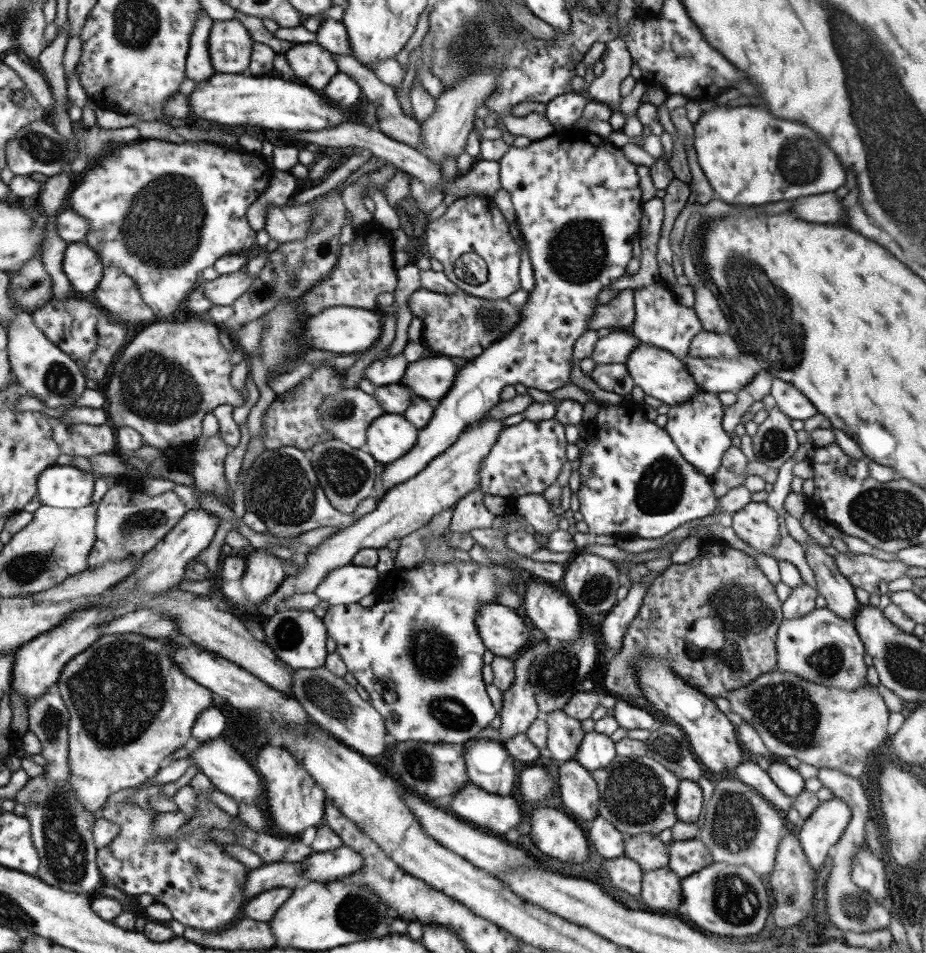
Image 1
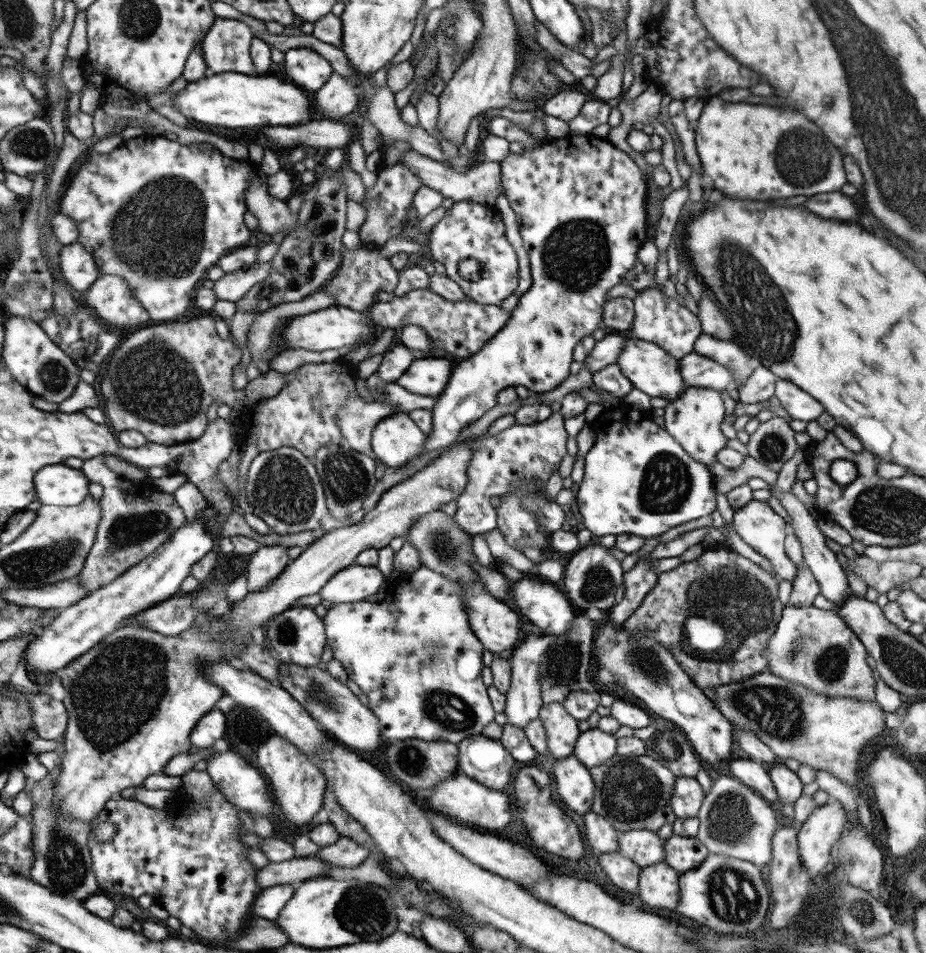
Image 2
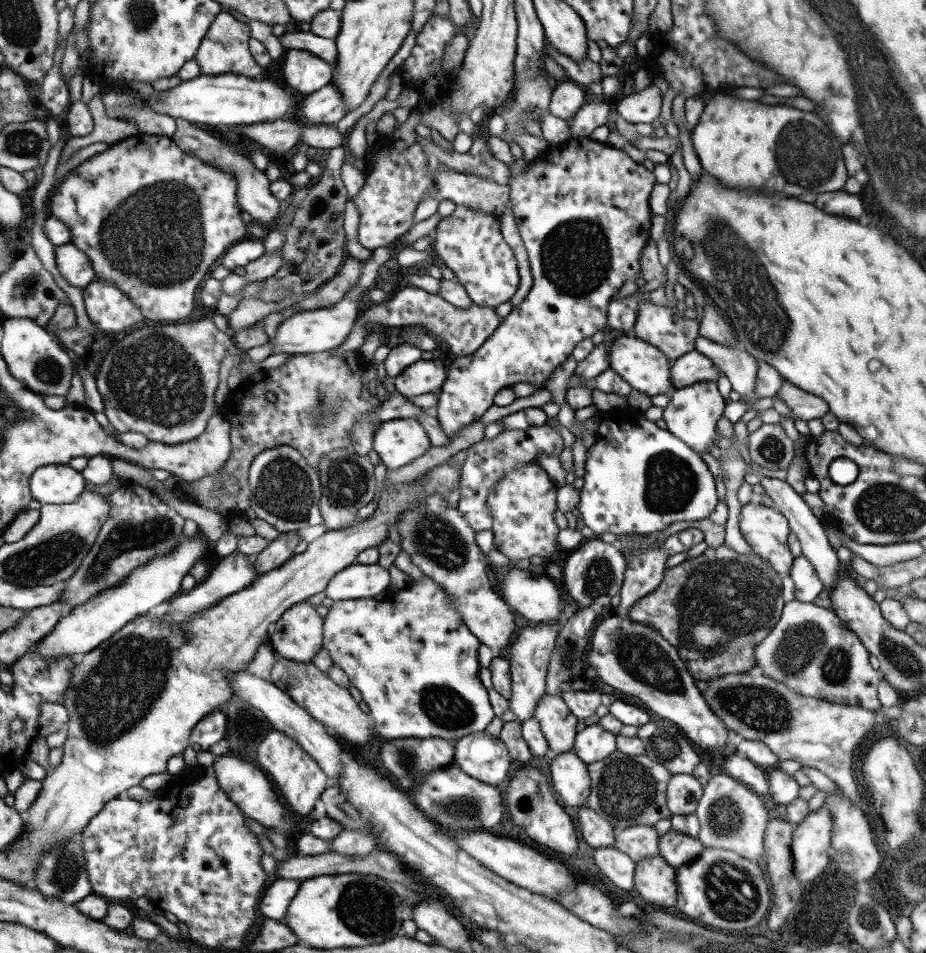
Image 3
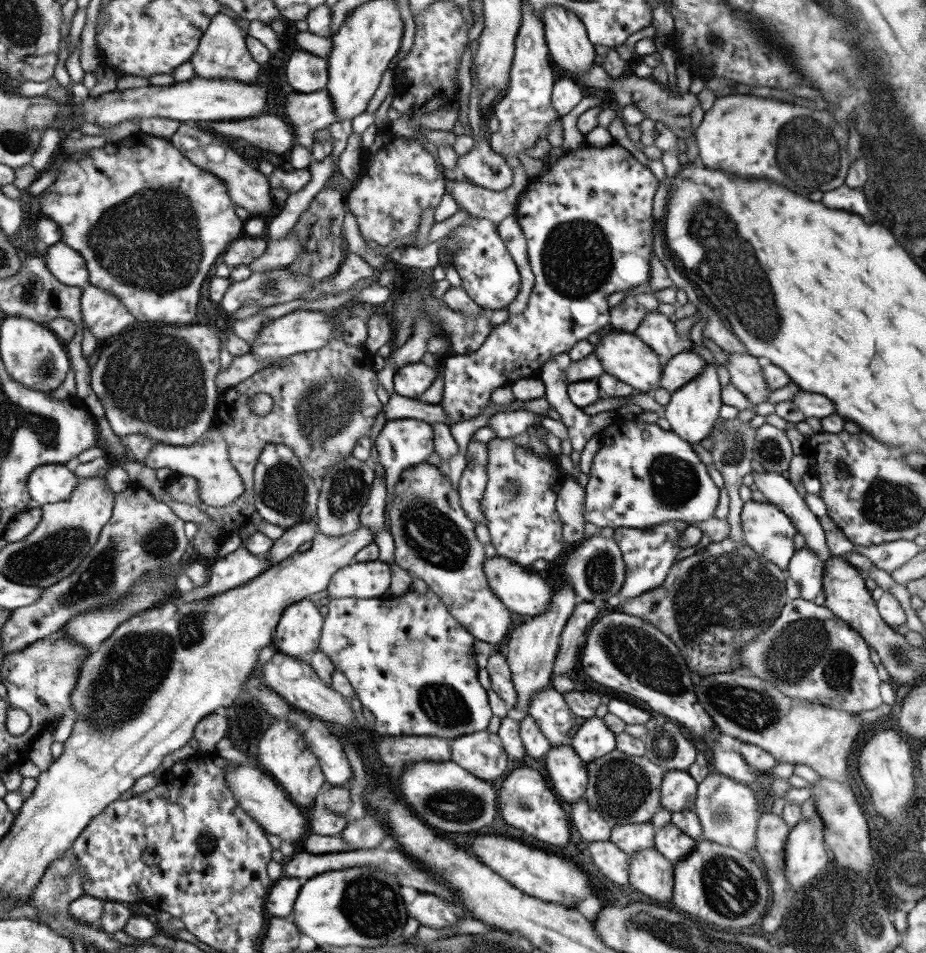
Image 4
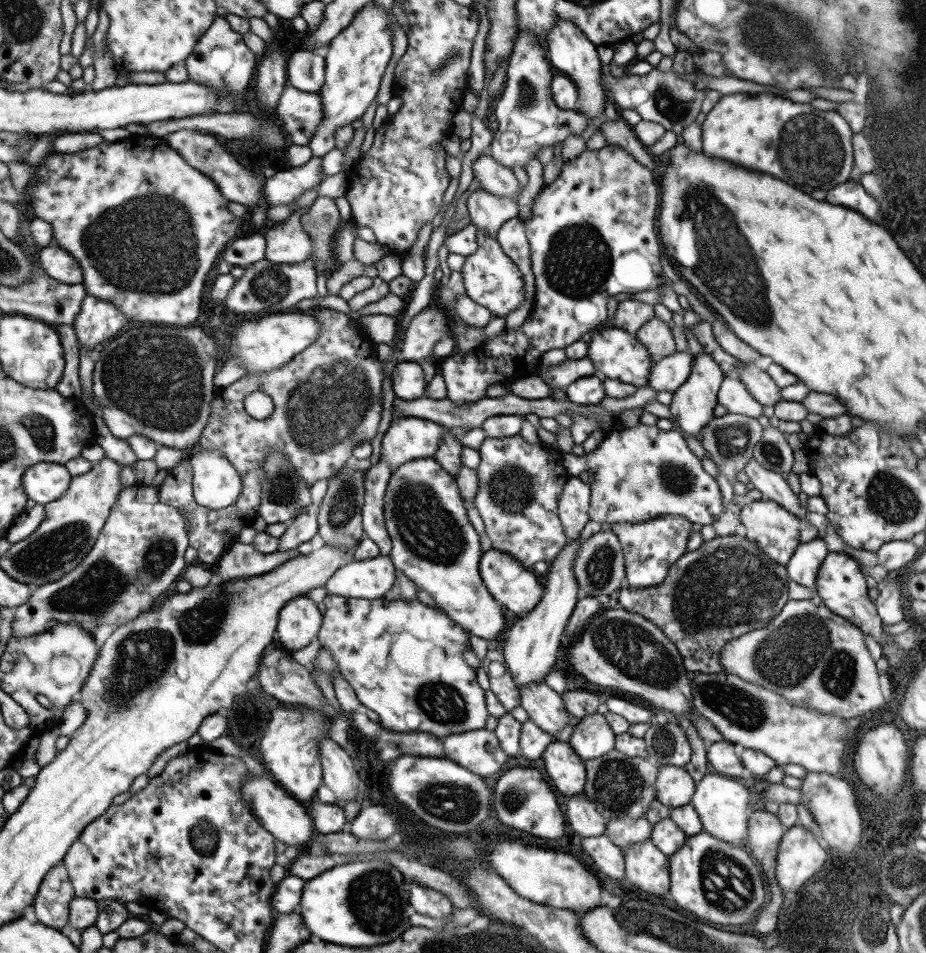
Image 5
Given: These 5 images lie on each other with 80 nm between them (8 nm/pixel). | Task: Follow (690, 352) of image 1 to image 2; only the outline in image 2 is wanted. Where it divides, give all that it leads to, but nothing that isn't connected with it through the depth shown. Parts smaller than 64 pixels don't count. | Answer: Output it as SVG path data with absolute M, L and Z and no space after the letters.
M701 333L694 340L692 351L728 368L734 382L733 387L737 389L742 387L752 373L752 368L748 365L750 356L730 340L719 340Z

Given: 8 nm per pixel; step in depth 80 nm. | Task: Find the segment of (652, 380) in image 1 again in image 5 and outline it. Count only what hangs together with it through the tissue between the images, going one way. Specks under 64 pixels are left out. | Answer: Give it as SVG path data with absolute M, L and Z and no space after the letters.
M611 325L595 330L587 343L586 357L593 363L597 375L619 382L629 383L636 387L645 387L653 360L647 349L627 331Z

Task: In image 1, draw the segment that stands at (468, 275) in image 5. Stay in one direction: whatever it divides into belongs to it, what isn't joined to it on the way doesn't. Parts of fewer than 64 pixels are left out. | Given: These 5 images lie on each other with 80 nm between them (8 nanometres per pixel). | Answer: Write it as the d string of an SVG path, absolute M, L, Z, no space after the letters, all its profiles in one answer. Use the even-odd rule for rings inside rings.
M469 195L455 199L446 211L437 219L427 224L425 229L425 248L429 258L435 258L442 264L441 271L458 290L462 290L471 296L485 300L497 300L507 298L520 289L518 279L519 249L513 242L507 223L499 212L494 201L486 195ZM475 252L479 258L485 261L487 267L486 281L470 285L455 277L453 262L465 254Z

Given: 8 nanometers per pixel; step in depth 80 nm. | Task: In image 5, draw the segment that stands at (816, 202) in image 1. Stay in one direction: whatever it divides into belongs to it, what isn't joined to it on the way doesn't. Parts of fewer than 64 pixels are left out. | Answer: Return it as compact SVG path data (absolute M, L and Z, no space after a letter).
M846 181L830 188L825 200L829 204L839 204L839 206L855 210L855 212L863 214L867 220L872 219L878 210L877 201L865 193L859 183L853 184L853 182Z

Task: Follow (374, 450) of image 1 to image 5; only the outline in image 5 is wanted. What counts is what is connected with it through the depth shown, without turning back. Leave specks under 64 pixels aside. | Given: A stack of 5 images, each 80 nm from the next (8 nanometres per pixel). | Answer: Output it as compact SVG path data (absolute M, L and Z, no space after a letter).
M402 416L399 420L391 420L380 441L381 459L388 462L392 471L404 462L432 457L443 435L444 427L430 420L412 416Z

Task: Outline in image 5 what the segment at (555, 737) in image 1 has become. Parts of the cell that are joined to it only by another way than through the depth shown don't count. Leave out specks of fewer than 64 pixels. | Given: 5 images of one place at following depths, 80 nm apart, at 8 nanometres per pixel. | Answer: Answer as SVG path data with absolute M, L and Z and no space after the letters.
M544 682L525 685L517 689L519 693L519 706L528 714L528 720L536 724L543 732L550 734L553 740L555 740L554 735L567 724L567 719L570 717L570 714L563 708L560 694L547 687Z

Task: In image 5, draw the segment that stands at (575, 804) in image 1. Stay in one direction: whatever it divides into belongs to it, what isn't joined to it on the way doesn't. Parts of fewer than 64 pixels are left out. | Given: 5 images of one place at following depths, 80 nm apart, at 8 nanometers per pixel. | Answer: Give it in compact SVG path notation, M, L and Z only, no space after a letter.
M552 740L540 758L555 790L565 796L581 794L586 781L584 764L568 743Z

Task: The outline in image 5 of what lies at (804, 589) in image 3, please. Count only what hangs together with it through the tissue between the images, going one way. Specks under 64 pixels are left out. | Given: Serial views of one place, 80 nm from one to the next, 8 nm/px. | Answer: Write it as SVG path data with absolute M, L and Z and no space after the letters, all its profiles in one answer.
M822 539L799 544L784 566L788 580L806 587L814 595L817 569L827 554L827 546Z

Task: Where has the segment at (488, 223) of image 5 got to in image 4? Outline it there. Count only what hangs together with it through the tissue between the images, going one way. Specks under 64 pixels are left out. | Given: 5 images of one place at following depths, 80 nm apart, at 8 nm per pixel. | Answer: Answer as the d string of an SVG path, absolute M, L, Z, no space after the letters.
M523 168L515 170L514 175L515 178L509 189L499 192L473 185L463 180L464 178L459 174L453 181L445 178L443 190L451 193L458 206L473 218L486 218L497 225L503 217L511 216L516 212L520 192L527 185L528 179Z

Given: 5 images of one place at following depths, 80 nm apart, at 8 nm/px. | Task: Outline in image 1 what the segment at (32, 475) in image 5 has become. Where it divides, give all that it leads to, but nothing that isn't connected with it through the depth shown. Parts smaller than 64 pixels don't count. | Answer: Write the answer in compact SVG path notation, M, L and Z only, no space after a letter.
M51 465L38 480L38 498L42 505L57 508L83 508L94 504L96 475L75 465Z

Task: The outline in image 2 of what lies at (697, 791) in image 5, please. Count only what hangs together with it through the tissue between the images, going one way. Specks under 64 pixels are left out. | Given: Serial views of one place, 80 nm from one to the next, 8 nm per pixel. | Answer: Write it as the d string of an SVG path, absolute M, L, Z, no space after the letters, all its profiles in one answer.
M729 776L713 779L709 792L704 796L695 816L698 819L696 837L708 852L749 861L759 870L765 864L768 866L771 858L770 840L775 829L782 824L775 807L753 789Z

